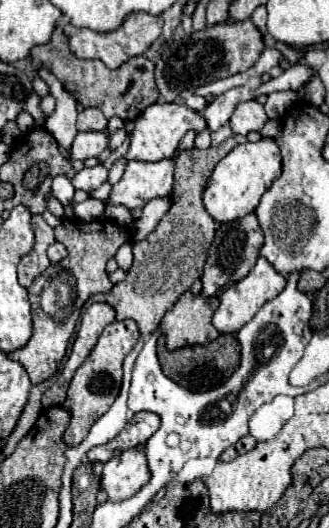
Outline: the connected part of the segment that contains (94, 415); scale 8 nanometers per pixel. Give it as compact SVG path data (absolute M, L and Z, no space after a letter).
M131 319L129 321L115 321L115 323L107 325L105 331L101 333L97 345L89 353L87 363L83 363L75 371L71 385L69 385L69 391L67 391L67 399L63 403L63 409L69 411L69 415L71 415L69 427L63 435L65 445L69 445L69 447L79 445L85 439L85 435L89 433L91 425L111 407L111 403L117 397L119 387L121 387L121 377L123 377L121 363L123 363L125 355L133 349L137 337L139 337L137 325Z

